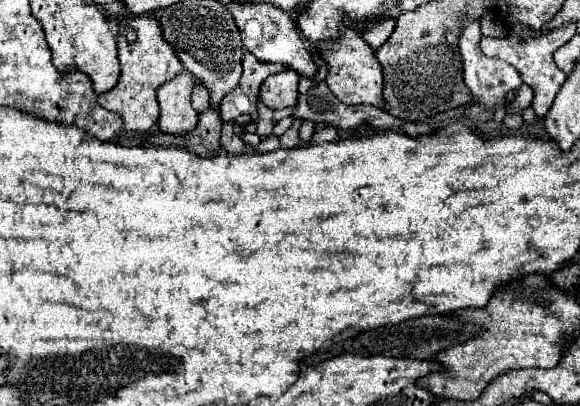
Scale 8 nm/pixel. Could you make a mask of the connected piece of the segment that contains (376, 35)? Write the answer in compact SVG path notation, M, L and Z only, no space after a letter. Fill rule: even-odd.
M377 20L377 24L369 24L369 28L365 28L365 36L361 38L369 42L373 50L377 50L393 34L393 28L395 28L395 20Z

